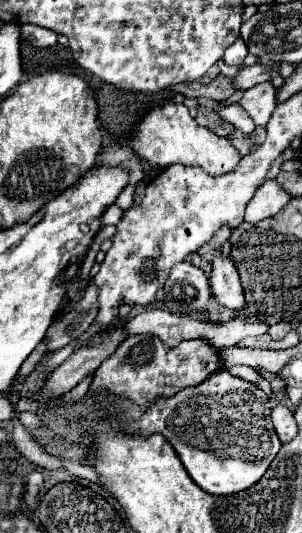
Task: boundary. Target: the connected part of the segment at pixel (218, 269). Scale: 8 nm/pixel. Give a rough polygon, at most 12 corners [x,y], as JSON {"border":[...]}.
{"border":[[214,257],[210,287],[216,301],[244,309],[244,293],[230,257]]}

